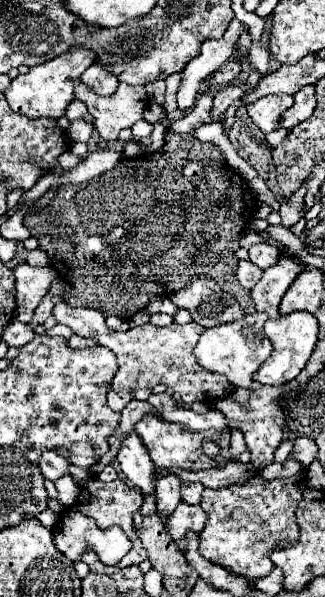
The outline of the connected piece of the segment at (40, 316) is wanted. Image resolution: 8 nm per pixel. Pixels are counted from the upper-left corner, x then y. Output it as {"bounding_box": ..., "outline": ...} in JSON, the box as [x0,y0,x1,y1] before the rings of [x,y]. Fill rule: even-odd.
{"bounding_box":[29,296,53,328],"outline":[[[45,296],[45,298],[43,298],[43,302],[39,304],[39,308],[35,308],[35,318],[29,322],[29,326],[31,326],[31,328],[35,328],[35,326],[43,324],[43,322],[51,316],[51,308],[53,308],[53,302]]]}

